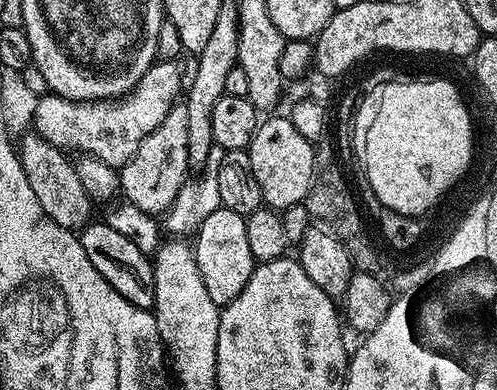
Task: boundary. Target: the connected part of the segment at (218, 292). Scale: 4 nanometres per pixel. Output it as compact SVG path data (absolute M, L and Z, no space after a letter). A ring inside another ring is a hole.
M220 206L201 222L201 226L193 236L195 261L197 270L201 270L201 282L205 282L205 290L209 290L209 298L220 306L233 302L241 290L245 290L245 282L253 274L256 260L253 250L249 250L249 233L245 231L246 216Z

